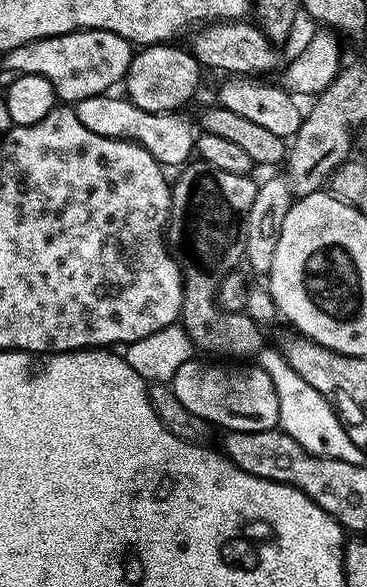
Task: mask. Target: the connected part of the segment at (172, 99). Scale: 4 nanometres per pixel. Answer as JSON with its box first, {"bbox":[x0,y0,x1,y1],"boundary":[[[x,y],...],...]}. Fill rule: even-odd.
{"bbox":[125,42,199,114],"boundary":[[[174,42],[143,45],[132,54],[125,80],[126,98],[139,109],[151,114],[173,113],[183,107],[195,95],[199,87],[199,62],[186,46],[175,47]]]}

